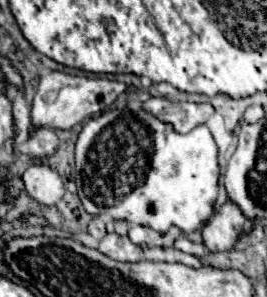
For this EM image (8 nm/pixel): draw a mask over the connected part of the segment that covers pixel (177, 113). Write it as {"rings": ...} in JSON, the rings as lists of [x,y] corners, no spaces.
{"rings":[[[149,98],[143,102],[143,110],[153,114],[165,124],[171,124],[175,132],[187,134],[195,126],[201,126],[213,114],[211,104],[191,104],[191,102],[169,102],[165,98]]]}

